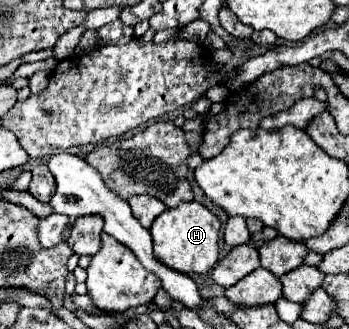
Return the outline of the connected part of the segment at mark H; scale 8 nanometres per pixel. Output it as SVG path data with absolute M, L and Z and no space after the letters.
M184 202L176 208L164 210L154 224L150 226L154 254L170 268L184 274L204 274L218 262L218 238L220 238L220 220L204 208L200 202Z

